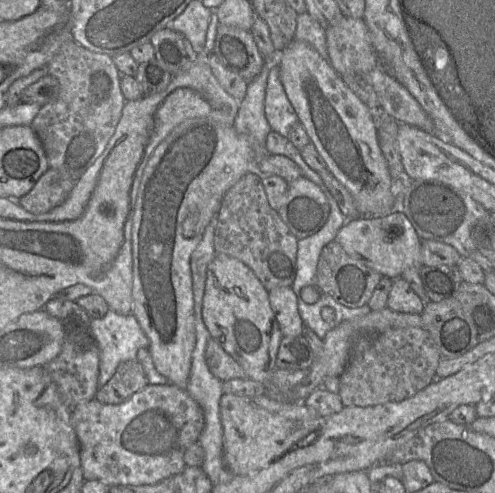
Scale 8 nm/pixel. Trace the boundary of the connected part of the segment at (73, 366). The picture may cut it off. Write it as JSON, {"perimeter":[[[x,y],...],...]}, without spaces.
{"perimeter":[[[52,297],[43,307],[50,315],[60,320],[64,328],[64,342],[60,354],[46,364],[52,380],[69,407],[95,398],[99,389],[99,349],[90,329],[92,317],[76,301]]]}

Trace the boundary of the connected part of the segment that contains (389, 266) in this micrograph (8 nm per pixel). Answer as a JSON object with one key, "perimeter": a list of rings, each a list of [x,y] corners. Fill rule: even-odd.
{"perimeter":[[[392,212],[385,217],[359,217],[348,220],[338,231],[334,241],[350,257],[393,280],[408,268],[422,266],[421,241],[405,215],[399,212]]]}

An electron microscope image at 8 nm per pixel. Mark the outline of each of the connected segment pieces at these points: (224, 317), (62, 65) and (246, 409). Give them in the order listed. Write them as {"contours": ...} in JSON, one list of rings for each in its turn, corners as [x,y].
{"contours":[[[[217,253],[207,270],[202,303],[203,321],[215,339],[244,369],[247,376],[269,383],[283,338],[269,302],[269,291],[242,261]]],[[[74,40],[63,42],[44,67],[59,81],[58,98],[40,107],[30,127],[41,141],[50,168],[77,181],[104,152],[126,103],[112,56],[89,51]]],[[[223,393],[220,398],[223,449],[226,467],[233,476],[256,472],[319,432],[324,417],[303,401],[276,401],[265,395]]]]}

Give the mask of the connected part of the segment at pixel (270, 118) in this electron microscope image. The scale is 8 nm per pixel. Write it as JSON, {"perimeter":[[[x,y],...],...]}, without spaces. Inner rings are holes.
{"perimeter":[[[279,69],[270,70],[264,101],[266,119],[272,132],[287,137],[293,125],[298,121],[279,77]]]}

